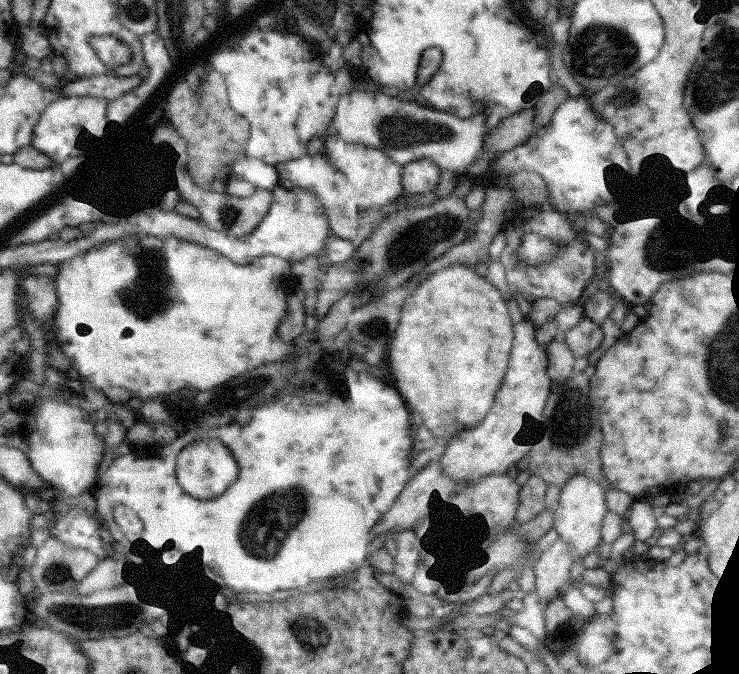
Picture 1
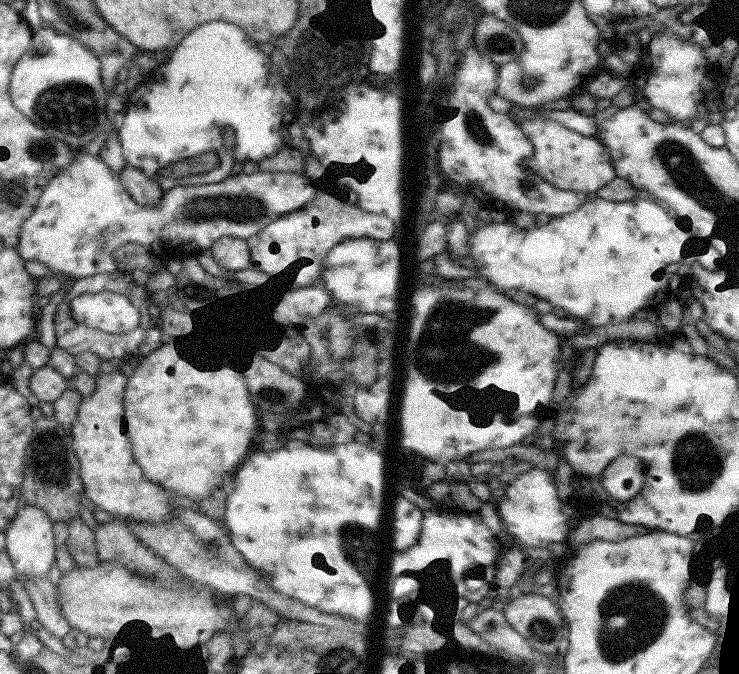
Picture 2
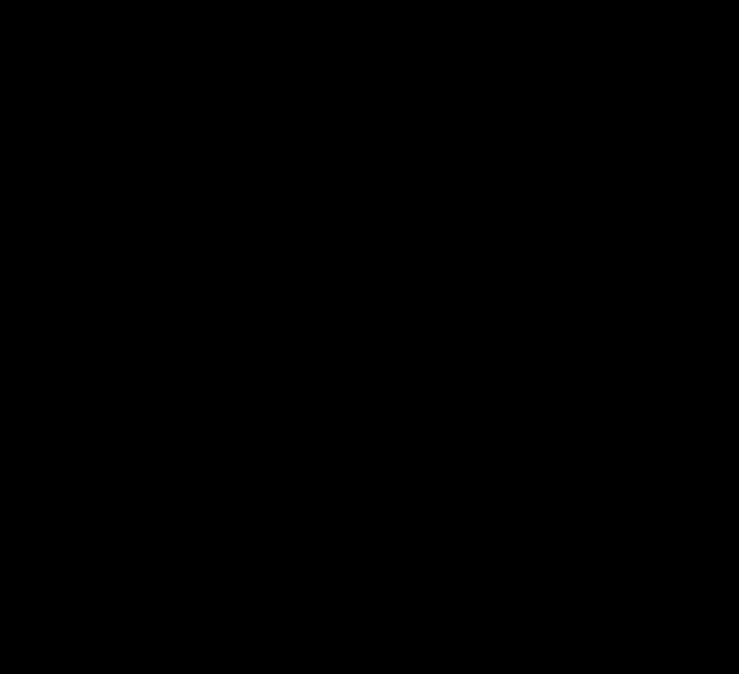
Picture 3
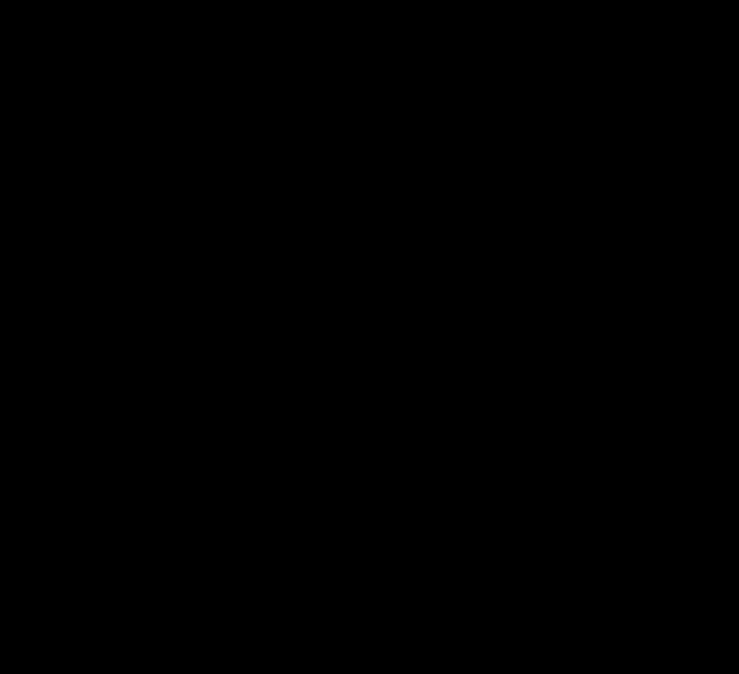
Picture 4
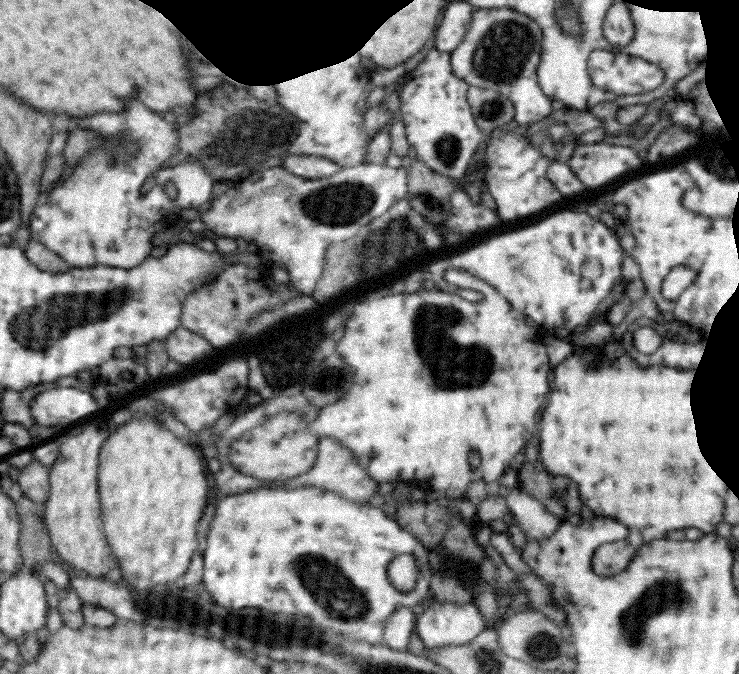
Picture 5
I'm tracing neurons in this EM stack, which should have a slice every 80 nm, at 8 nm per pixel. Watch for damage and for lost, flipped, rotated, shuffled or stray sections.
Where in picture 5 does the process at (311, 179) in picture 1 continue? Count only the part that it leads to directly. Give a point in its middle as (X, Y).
(215, 315)

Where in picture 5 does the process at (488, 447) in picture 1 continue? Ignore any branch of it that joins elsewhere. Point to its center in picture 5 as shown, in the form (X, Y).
(73, 515)

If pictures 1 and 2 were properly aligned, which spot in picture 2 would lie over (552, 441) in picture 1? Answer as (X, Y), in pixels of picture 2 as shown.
(66, 488)

